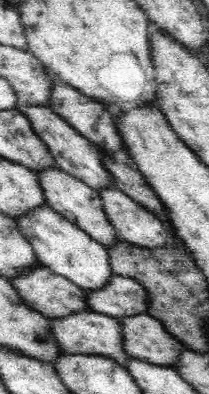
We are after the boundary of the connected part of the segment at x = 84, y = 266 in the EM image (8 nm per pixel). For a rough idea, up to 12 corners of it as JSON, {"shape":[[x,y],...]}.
{"shape":[[50,207],[16,224],[38,262],[89,294],[114,273],[108,250]]}

